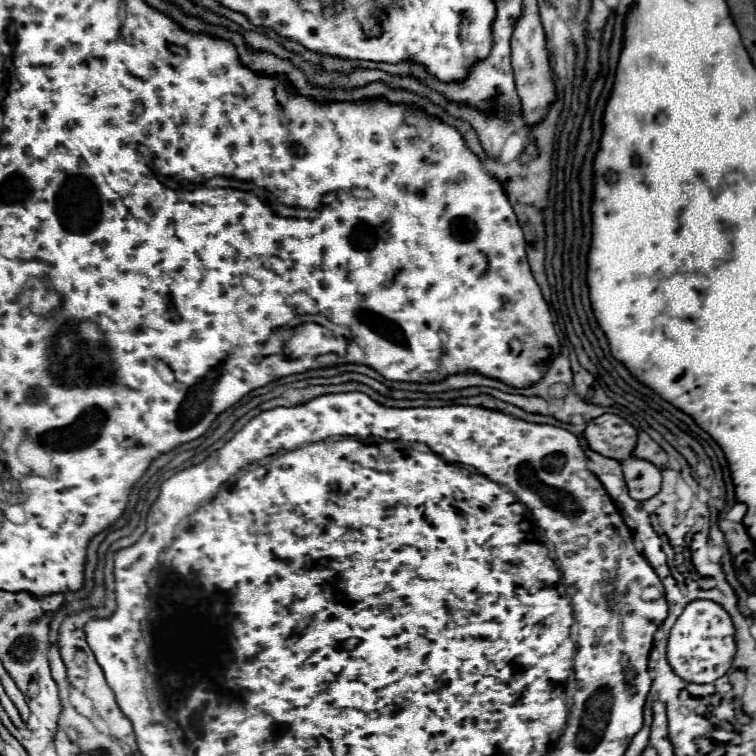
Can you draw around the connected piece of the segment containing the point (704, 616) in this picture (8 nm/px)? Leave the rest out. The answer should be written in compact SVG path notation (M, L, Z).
M709 599L691 601L671 629L669 645L667 645L669 665L681 679L689 683L711 683L721 675L725 675L731 667L735 655L733 637L735 637L733 621L719 603Z

